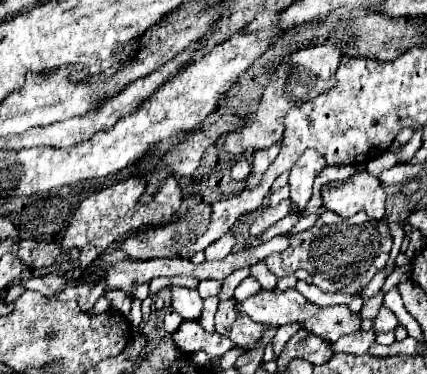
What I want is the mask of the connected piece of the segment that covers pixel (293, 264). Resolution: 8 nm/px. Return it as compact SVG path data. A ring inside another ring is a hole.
M326 210L318 216L312 228L292 236L286 250L270 254L264 262L268 270L278 278L290 276L296 270L308 270L318 288L328 292L356 294L372 280L378 270L386 266L390 248L392 236L384 220L372 220L364 212L358 212L350 218L342 218Z

